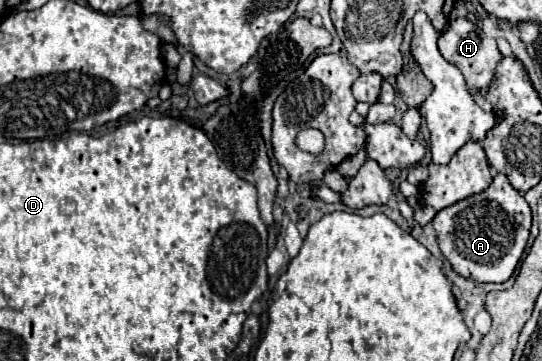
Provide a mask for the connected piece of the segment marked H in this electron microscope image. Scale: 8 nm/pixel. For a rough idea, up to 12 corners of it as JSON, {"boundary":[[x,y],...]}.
{"boundary":[[466,18],[448,22],[438,50],[470,92],[488,88],[502,58]]}

